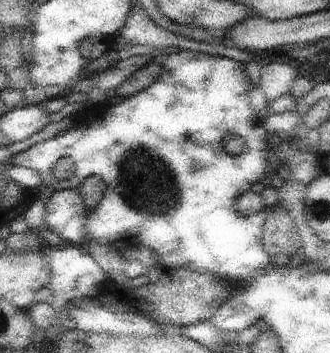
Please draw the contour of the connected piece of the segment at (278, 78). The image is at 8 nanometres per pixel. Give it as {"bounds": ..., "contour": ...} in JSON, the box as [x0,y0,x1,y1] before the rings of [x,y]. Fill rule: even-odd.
{"bounds":[259,62,298,103],"contour":[[[275,62],[262,65],[259,85],[267,103],[274,103],[278,97],[288,94],[296,79],[298,73],[289,64]]]}

